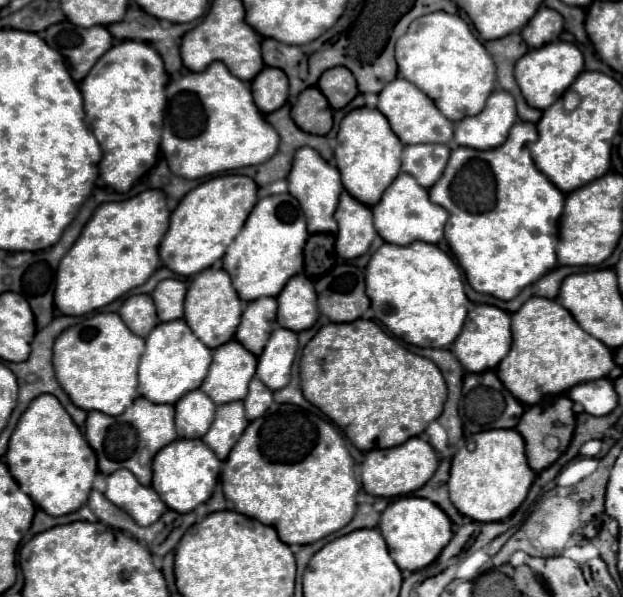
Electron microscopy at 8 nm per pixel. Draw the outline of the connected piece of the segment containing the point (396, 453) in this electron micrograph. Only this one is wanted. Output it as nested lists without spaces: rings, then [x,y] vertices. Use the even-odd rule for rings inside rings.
[[[411,437],[407,443],[391,449],[373,449],[367,453],[361,463],[361,481],[363,489],[375,497],[399,497],[411,495],[421,489],[435,473],[439,465],[439,457],[435,449],[421,437]]]

